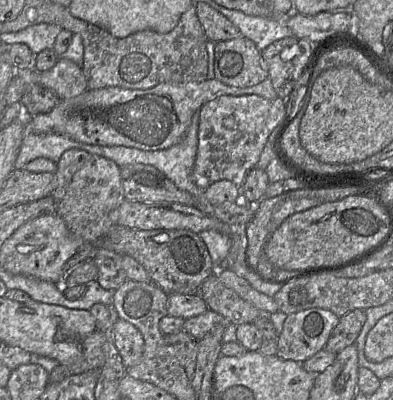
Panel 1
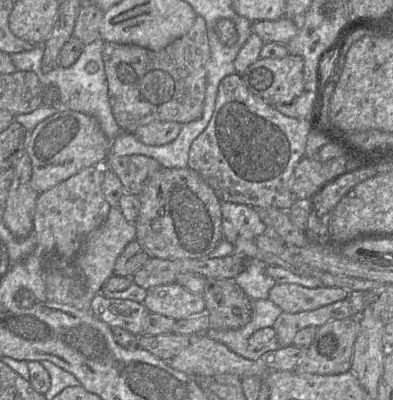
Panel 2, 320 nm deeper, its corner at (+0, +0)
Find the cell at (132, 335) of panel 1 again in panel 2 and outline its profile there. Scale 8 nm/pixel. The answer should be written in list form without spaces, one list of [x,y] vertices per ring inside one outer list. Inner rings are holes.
[[[101,293],[91,302],[91,311],[96,318],[110,327],[119,327],[135,336],[143,335],[149,311],[144,304],[132,300],[108,299]]]

